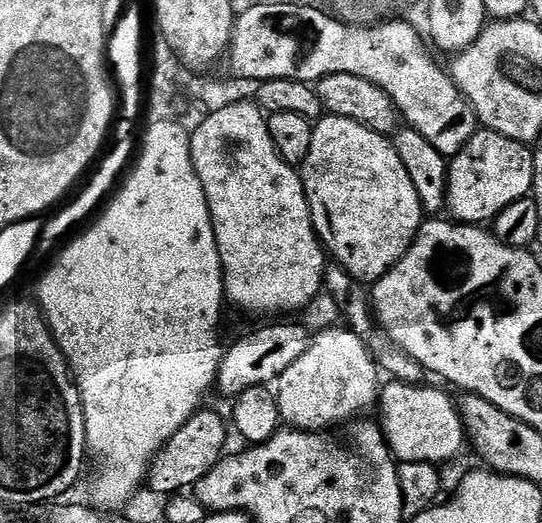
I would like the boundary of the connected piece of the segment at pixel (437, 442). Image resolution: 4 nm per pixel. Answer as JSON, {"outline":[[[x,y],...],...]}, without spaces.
{"outline":[[[388,381],[379,391],[377,411],[388,450],[400,463],[430,462],[440,464],[455,458],[465,446],[463,421],[453,398],[443,390],[434,390],[431,384],[410,386],[404,382]]]}

